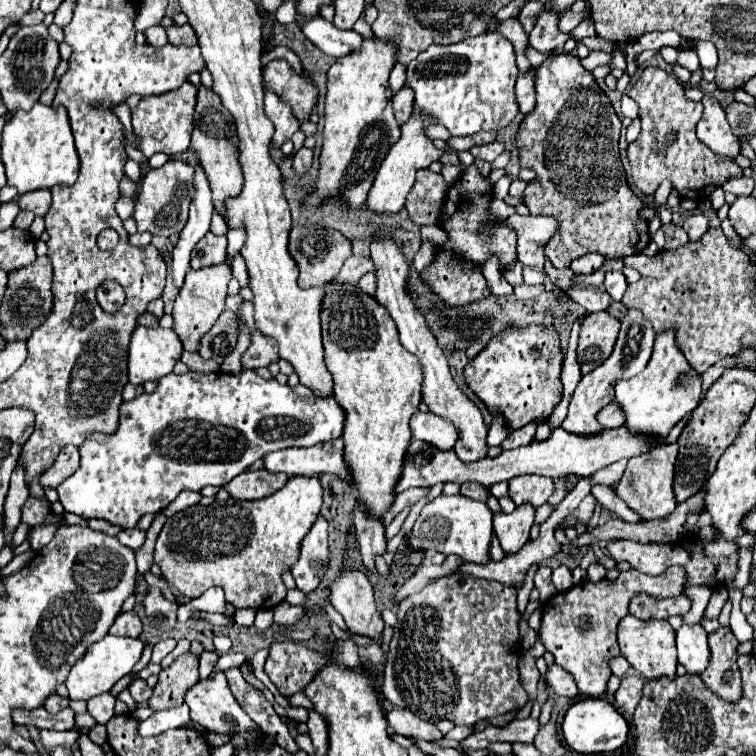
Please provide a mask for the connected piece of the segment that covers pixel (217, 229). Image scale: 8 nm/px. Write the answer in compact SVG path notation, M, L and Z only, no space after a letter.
M214 212L212 216L210 231L217 235L226 235L228 232L228 227L224 218L217 212Z

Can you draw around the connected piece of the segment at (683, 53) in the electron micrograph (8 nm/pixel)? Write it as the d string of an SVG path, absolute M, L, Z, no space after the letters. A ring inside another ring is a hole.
M683 48L683 50L679 50L677 62L679 62L681 66L685 66L687 70L691 70L691 72L695 72L695 70L699 70L699 68L701 68L697 52L695 52L695 50L691 50L691 48Z

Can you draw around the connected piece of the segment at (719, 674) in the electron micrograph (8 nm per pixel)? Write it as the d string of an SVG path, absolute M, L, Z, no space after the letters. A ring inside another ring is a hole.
M719 628L715 634L709 634L709 646L711 646L711 662L709 662L709 668L705 670L705 674L701 674L701 680L721 700L739 702L743 698L743 680L741 680L741 672L739 672L739 666L737 666L739 642L731 634L731 630Z

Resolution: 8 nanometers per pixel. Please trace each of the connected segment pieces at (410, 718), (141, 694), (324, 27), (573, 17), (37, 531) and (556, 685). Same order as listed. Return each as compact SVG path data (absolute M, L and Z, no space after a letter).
M393 708L387 712L387 722L395 734L407 736L407 738L421 738L421 740L439 740L443 734L437 730L435 724L421 720L409 710L403 708Z
M137 678L137 680L129 686L129 692L131 692L131 696L133 696L133 700L135 700L135 702L147 702L153 690L147 686L147 682L145 682L145 680Z
M315 18L315 22L307 22L307 26L301 26L301 30L321 52L333 58L343 58L363 46L361 34L357 34L355 30L339 30L323 18Z
M565 10L565 12L561 14L561 20L559 20L559 30L565 32L565 34L569 34L581 20L583 20L581 14L577 16L577 14L573 14L571 10Z
M35 526L27 534L27 542L37 552L37 550L41 550L53 538L53 534L55 534L55 526Z
M553 664L553 666L547 668L545 678L547 678L547 686L549 686L557 696L567 696L567 698L577 696L577 686L575 686L571 674L567 674L567 670L559 668L557 664Z

